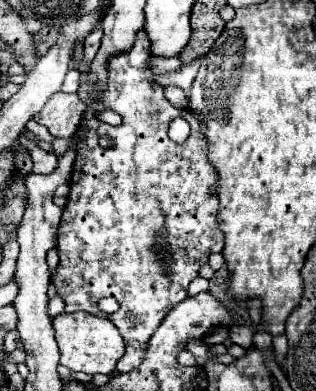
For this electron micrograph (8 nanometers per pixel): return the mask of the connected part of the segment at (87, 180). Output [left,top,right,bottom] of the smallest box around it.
[52,32,224,372]

